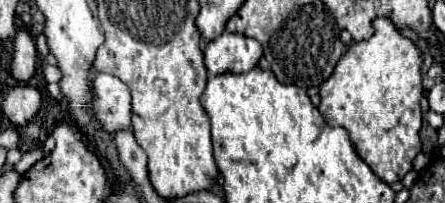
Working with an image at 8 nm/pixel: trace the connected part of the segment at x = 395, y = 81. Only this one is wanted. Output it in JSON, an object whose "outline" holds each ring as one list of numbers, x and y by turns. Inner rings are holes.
{"outline":[[375,18,373,36,355,42,319,90,323,120,329,126,347,128,357,154,387,184,401,180,413,168,413,158,421,152,421,64,421,50,401,36,389,18]]}

